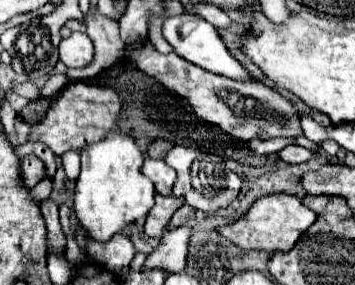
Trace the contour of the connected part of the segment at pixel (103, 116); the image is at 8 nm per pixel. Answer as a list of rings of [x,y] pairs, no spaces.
[[[71,82],[59,98],[51,104],[43,122],[33,124],[29,138],[47,144],[57,156],[67,150],[81,150],[91,142],[99,142],[107,132],[115,130],[115,120],[119,116],[121,100],[111,88],[101,88],[85,82]]]

